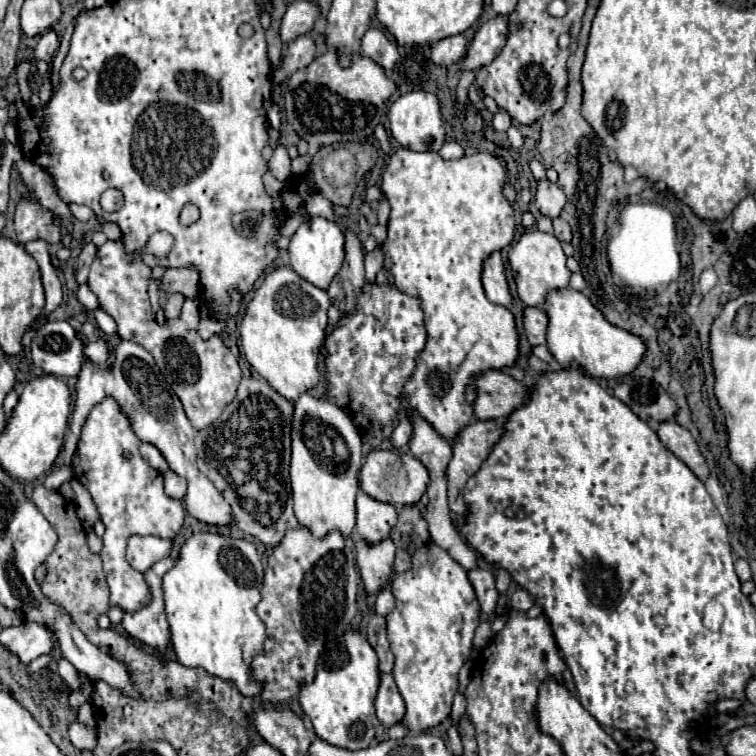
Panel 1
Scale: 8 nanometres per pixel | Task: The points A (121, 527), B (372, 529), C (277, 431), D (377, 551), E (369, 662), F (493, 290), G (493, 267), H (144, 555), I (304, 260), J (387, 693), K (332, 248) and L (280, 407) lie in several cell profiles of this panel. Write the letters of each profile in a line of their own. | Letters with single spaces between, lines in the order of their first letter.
A
B
C L
D
E
F G
H
I K
J

